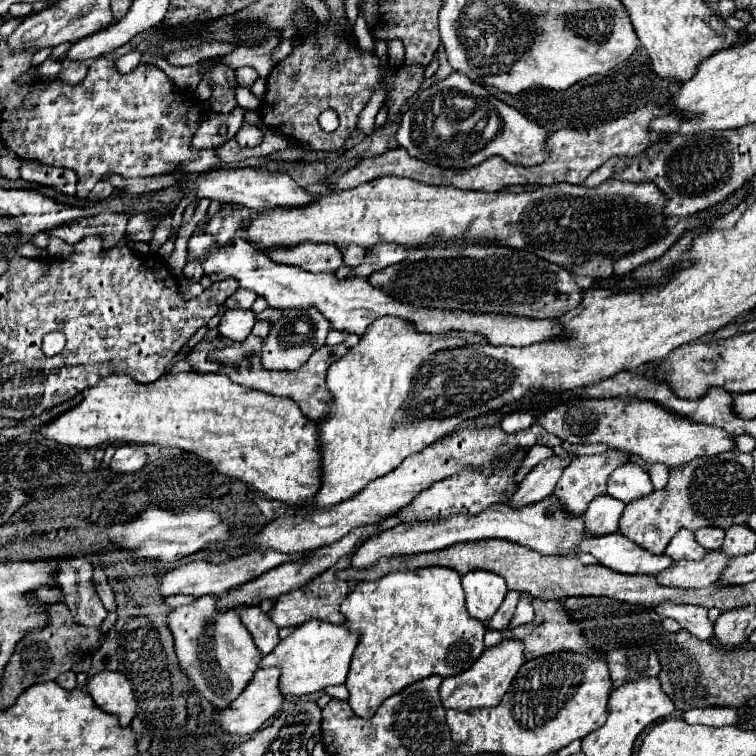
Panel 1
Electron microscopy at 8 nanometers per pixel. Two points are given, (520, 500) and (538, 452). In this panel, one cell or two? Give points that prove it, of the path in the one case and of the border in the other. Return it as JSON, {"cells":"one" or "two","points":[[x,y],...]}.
{"cells":"two","points":[[519,484],[540,461],[549,459],[555,454]]}

